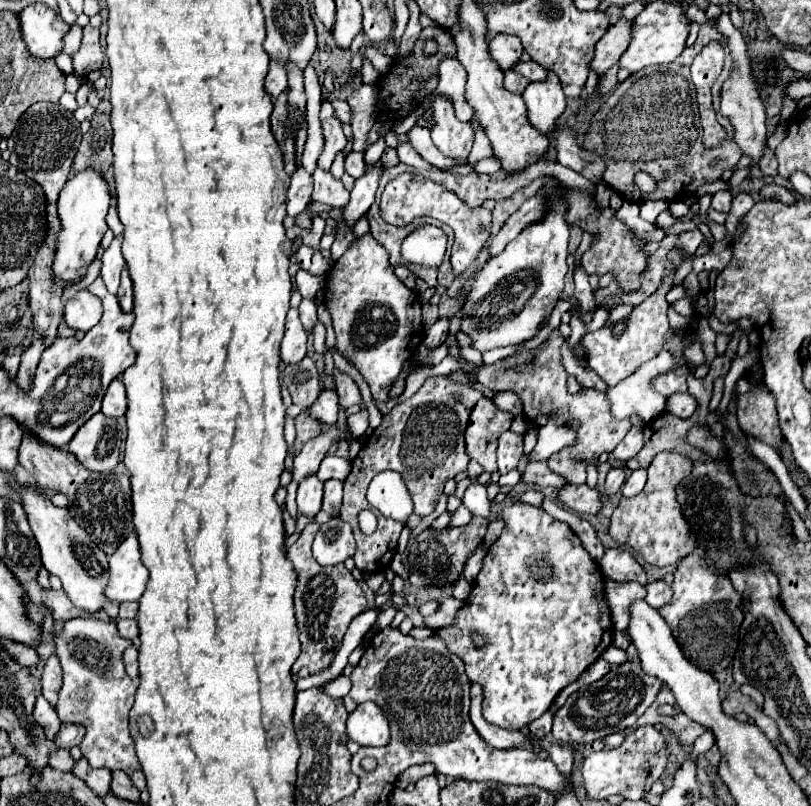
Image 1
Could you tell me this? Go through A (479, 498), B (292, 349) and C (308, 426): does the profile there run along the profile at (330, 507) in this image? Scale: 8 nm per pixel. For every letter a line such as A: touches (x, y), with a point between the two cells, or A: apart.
A: apart
B: apart
C: apart

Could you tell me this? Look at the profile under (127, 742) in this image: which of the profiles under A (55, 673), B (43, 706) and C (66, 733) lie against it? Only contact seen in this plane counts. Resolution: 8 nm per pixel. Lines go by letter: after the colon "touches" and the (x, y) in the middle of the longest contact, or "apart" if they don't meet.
A: touches (62, 678)
B: touches (58, 716)
C: touches (82, 725)

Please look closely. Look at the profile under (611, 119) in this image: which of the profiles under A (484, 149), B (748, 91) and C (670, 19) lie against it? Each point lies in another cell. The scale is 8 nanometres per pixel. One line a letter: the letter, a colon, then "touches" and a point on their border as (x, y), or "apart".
A: apart
B: touches (718, 28)
C: touches (661, 63)

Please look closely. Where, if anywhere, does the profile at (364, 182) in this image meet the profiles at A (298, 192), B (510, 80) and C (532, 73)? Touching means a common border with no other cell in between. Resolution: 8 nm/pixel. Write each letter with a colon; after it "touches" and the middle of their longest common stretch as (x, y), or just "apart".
A: apart
B: apart
C: apart

